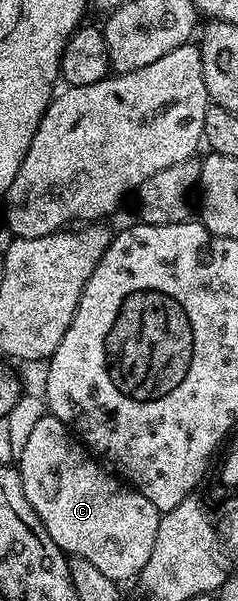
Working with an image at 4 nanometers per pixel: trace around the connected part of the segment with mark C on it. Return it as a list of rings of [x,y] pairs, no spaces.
[[[47,415],[40,419],[40,423],[36,423],[24,451],[17,454],[16,468],[22,480],[24,495],[28,503],[32,503],[32,511],[36,511],[48,535],[52,535],[52,543],[56,543],[56,547],[60,547],[63,553],[88,559],[92,567],[104,571],[108,579],[119,583],[130,581],[133,577],[135,580],[141,574],[144,563],[148,563],[148,555],[152,555],[152,543],[156,543],[160,511],[148,503],[144,495],[103,468],[66,425],[60,423],[60,419]]]

